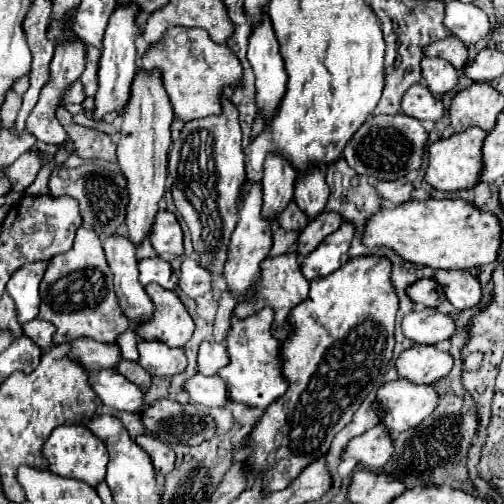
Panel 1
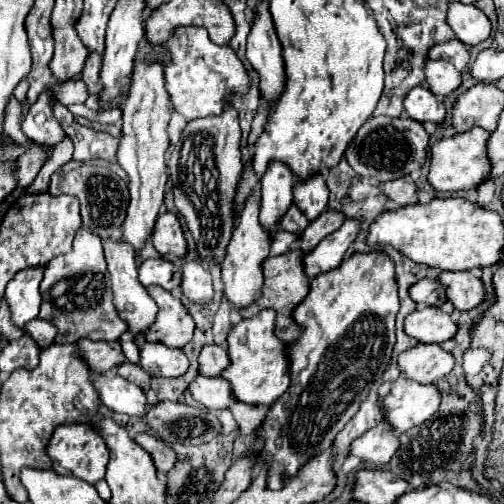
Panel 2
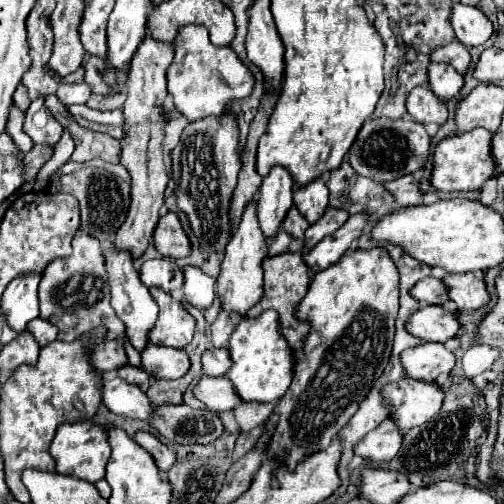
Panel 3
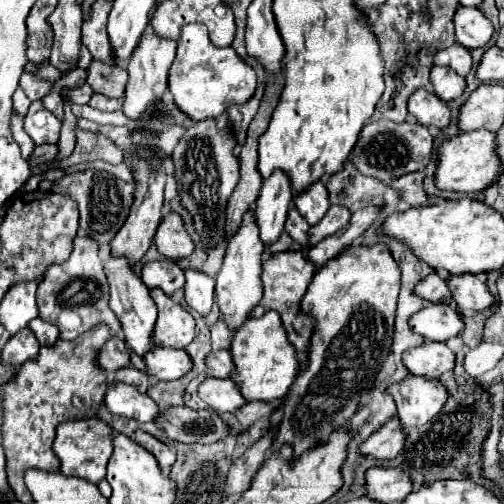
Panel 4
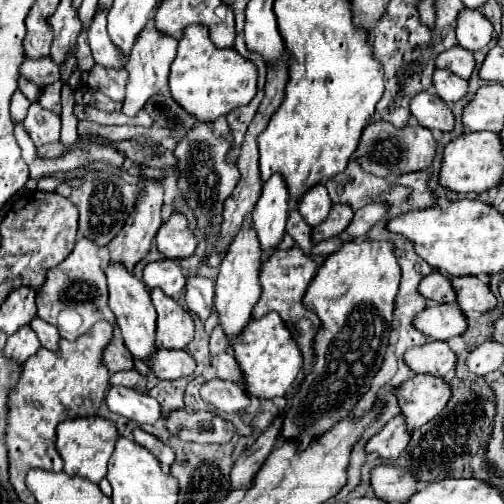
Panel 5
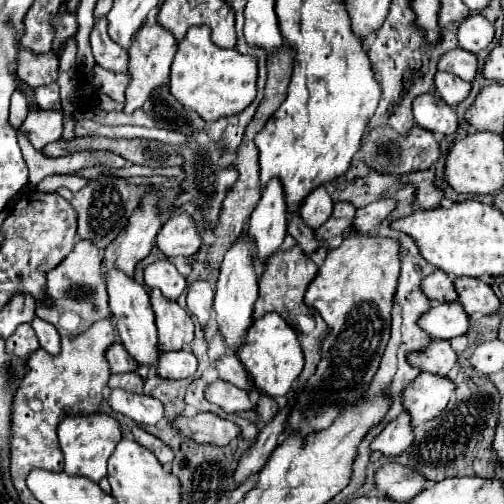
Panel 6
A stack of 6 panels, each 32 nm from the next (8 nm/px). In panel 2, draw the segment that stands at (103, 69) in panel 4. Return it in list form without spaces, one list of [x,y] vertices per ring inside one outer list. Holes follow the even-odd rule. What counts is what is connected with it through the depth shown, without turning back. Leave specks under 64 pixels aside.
[[[92,52],[88,58],[86,58],[86,66],[84,66],[84,82],[90,90],[90,94],[100,94],[100,60],[102,56]]]

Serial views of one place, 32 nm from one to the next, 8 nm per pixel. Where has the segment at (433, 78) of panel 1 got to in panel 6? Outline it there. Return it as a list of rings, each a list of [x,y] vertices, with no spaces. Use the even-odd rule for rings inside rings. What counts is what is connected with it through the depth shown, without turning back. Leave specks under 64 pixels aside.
[[[436,72],[436,90],[442,96],[442,100],[450,106],[460,104],[470,94],[470,84],[460,80],[456,74],[448,72]]]

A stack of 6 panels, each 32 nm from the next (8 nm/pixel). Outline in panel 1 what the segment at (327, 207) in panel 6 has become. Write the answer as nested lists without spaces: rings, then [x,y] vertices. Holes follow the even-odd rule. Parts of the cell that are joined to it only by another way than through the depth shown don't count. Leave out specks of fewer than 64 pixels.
[[[312,168],[308,174],[298,176],[294,186],[294,202],[308,218],[316,218],[324,210],[328,196],[330,196],[330,188],[320,170]]]

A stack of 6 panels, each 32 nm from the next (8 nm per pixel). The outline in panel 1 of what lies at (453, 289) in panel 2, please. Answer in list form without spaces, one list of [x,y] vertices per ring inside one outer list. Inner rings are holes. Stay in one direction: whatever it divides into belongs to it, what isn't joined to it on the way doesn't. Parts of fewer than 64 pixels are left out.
[[[436,270],[434,280],[444,288],[446,298],[456,310],[472,308],[482,298],[482,286],[470,270]]]

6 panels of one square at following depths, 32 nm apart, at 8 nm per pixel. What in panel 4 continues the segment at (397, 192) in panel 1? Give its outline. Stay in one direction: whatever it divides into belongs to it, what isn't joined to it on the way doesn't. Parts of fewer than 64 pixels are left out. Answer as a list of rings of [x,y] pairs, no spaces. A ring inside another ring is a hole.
[[[424,172],[404,174],[398,180],[394,180],[390,186],[402,190],[400,208],[404,208],[404,210],[420,208],[420,206],[428,206],[430,204],[428,202],[428,194],[424,190]]]

